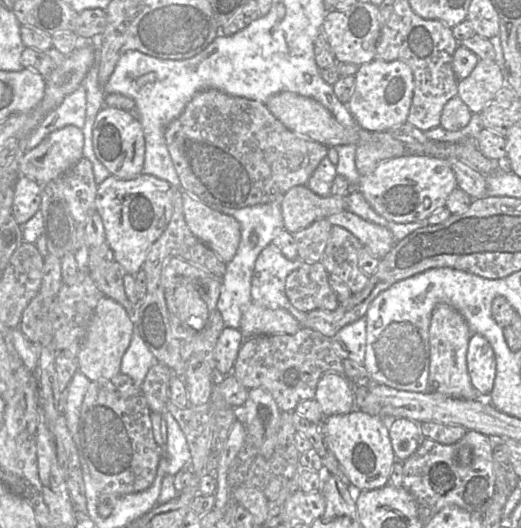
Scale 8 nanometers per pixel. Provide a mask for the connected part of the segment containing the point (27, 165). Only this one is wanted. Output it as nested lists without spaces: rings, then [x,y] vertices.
[[[65,126],[51,132],[39,145],[24,153],[20,160],[20,175],[39,184],[47,183],[66,173],[83,158],[84,136],[75,126]]]

